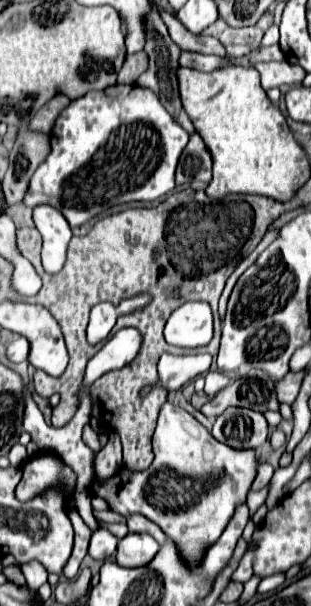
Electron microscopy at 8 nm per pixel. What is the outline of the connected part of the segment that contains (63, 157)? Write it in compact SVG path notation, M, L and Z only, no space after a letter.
M116 84L102 92L88 92L82 98L70 102L68 108L56 120L50 134L52 152L40 164L30 180L24 202L28 206L50 204L56 206L72 228L86 224L90 218L116 204L134 200L152 202L174 190L174 172L184 146L188 144L188 132L164 110L158 96L136 84Z

